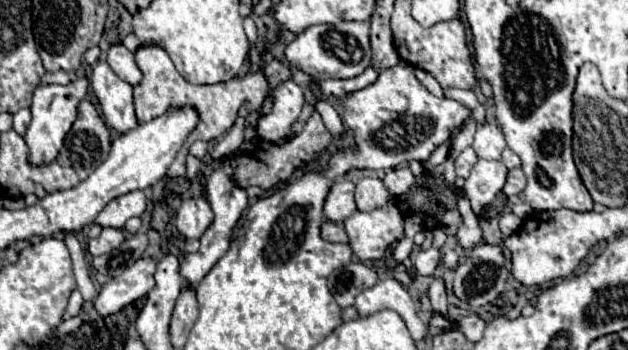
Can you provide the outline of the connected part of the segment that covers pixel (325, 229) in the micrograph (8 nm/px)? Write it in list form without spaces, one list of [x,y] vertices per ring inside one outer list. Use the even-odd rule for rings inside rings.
[[[323,222],[321,226],[321,238],[329,240],[329,242],[349,242],[347,232],[341,224],[333,224],[333,222]]]

